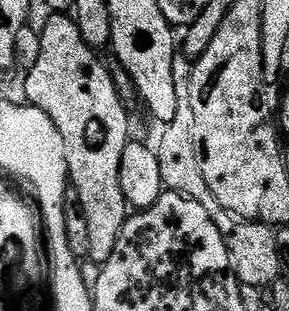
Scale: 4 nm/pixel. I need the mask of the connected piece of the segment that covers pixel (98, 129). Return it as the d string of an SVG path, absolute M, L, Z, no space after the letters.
M53 16L41 30L41 51L25 78L25 94L28 105L37 106L47 114L49 119L59 128L63 136L63 144L69 161L69 180L72 189L77 189L77 198L81 201L81 210L85 213L85 230L89 233L89 254L98 264L109 261L117 250L117 242L121 239L121 229L125 227L125 219L130 217L131 210L123 196L121 187L121 161L123 152L131 141L129 135L129 114L126 103L122 102L116 84L104 61L99 60L98 51L85 43L79 32L76 21L72 17Z

